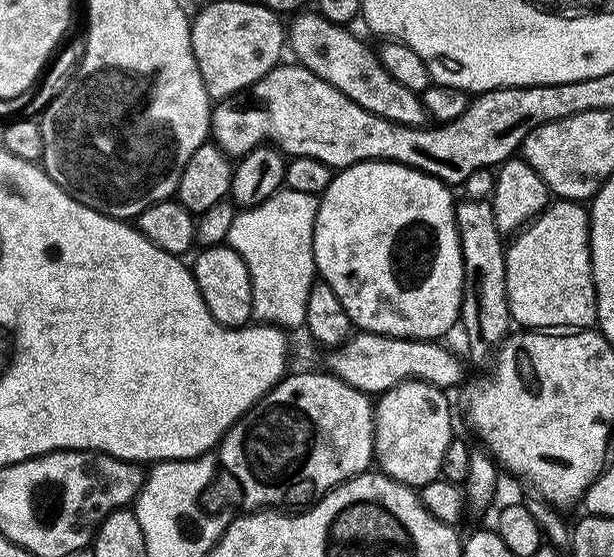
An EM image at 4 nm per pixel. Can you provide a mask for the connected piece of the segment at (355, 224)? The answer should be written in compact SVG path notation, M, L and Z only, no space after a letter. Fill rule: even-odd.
M383 160L356 162L353 166L343 167L339 172L331 175L328 187L319 195L316 207L316 227L312 241L316 273L326 284L330 284L330 288L334 288L334 296L338 296L349 323L357 331L385 334L391 338L440 340L455 322L457 325L461 321L464 305L464 257L460 247L460 229L456 226L456 211L452 194L453 191L436 177L398 162Z

